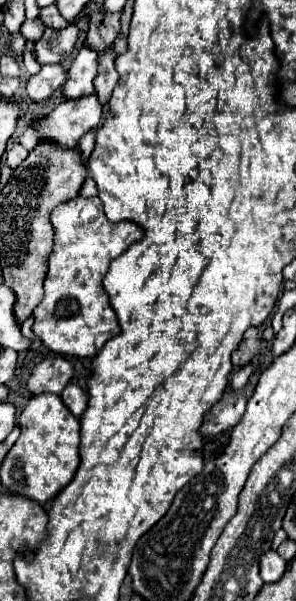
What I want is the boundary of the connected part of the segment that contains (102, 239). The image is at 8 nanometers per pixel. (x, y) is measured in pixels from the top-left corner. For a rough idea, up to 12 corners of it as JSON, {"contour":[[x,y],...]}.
{"contour":[[97,196],[51,212],[55,246],[33,332],[93,358],[121,332],[109,262],[145,230]]}

